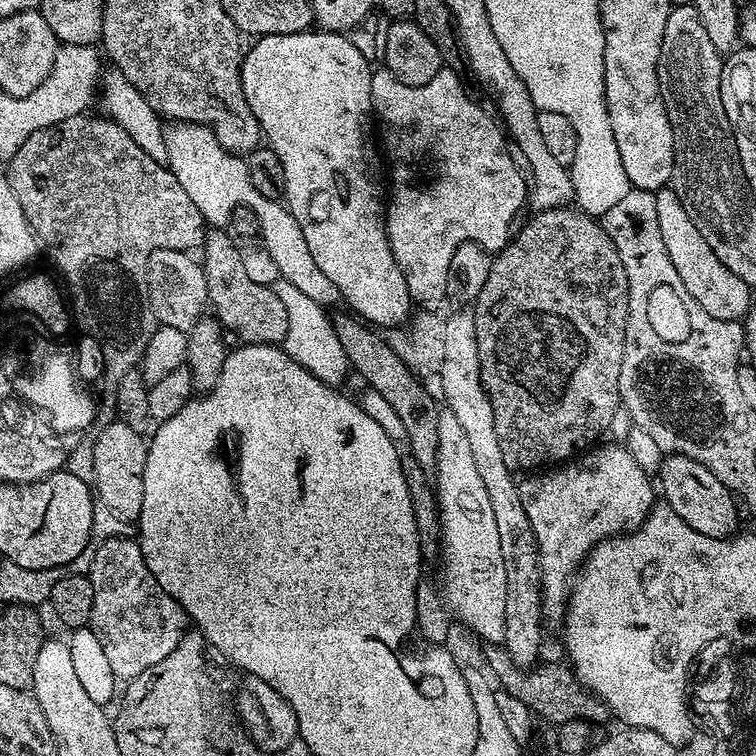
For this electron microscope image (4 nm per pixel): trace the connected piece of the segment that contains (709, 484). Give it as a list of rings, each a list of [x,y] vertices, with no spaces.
[[[671,454],[663,457],[658,471],[658,488],[664,491],[663,499],[668,507],[672,508],[690,530],[698,534],[706,534],[706,538],[718,538],[719,540],[729,539],[737,531],[736,508],[738,509],[737,497],[702,462],[694,462],[694,458],[685,456],[674,456]]]

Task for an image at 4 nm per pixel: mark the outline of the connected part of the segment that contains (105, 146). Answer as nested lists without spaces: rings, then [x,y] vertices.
[[[92,115],[71,116],[30,134],[18,146],[18,154],[7,161],[6,175],[39,247],[60,271],[59,279],[66,289],[75,327],[77,324],[86,335],[96,339],[108,367],[109,381],[115,382],[122,372],[133,371],[143,360],[152,331],[158,326],[144,287],[150,254],[156,248],[199,249],[206,225],[204,215],[190,202],[167,163],[154,162],[117,121],[107,115]]]

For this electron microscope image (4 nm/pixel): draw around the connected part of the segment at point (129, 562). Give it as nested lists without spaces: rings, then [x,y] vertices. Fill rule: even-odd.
[[[115,536],[99,541],[95,547],[91,549],[92,561],[86,569],[90,586],[94,586],[94,606],[88,624],[94,638],[98,638],[117,681],[127,682],[142,674],[142,670],[150,670],[150,666],[162,662],[162,658],[166,658],[166,654],[174,650],[174,646],[185,634],[186,617],[182,606],[178,606],[178,602],[174,602],[174,598],[170,598],[170,594],[166,594],[166,590],[158,586],[158,578],[150,574],[150,566],[146,566],[146,558],[142,558],[142,550],[135,539]]]

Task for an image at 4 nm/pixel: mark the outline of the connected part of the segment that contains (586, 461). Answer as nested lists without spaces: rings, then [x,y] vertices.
[[[616,442],[611,443],[601,443],[563,466],[552,466],[547,470],[537,471],[525,479],[529,479],[528,481],[520,484],[522,506],[526,506],[526,514],[530,517],[530,526],[534,526],[534,538],[540,551],[541,594],[544,596],[544,614],[549,621],[556,620],[559,616],[561,619],[565,615],[570,581],[577,575],[592,547],[609,540],[611,536],[627,534],[639,528],[654,507],[654,484],[650,476],[634,462],[634,458],[624,446]]]

